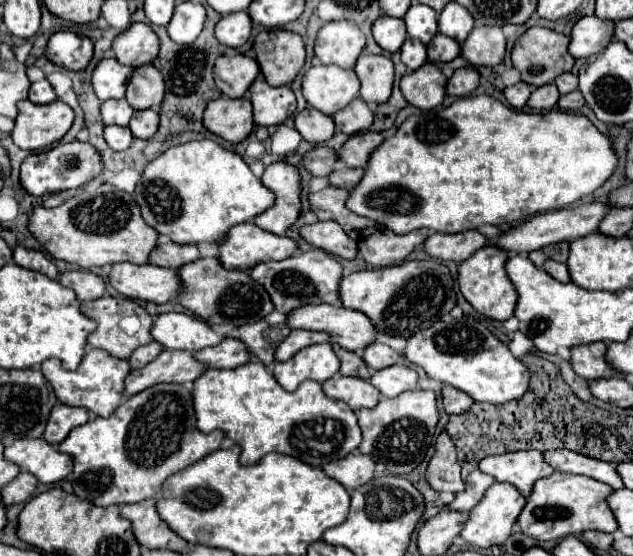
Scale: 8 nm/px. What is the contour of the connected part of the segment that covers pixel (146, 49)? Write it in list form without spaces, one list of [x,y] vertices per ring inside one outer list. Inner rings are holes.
[[[132,22],[126,32],[114,38],[112,52],[118,62],[138,68],[152,64],[158,56],[158,36],[144,22]]]

